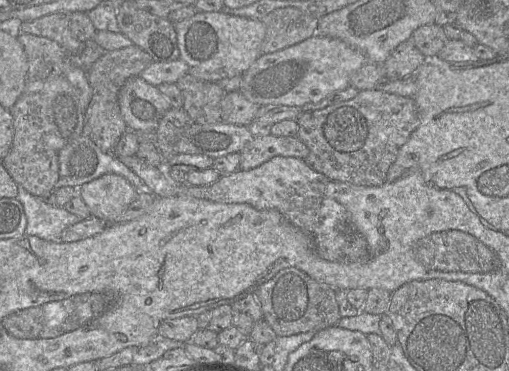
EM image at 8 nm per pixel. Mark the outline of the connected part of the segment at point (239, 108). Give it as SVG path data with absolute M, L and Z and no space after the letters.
M240 91L226 93L220 102L221 121L250 126L259 107L245 98Z

